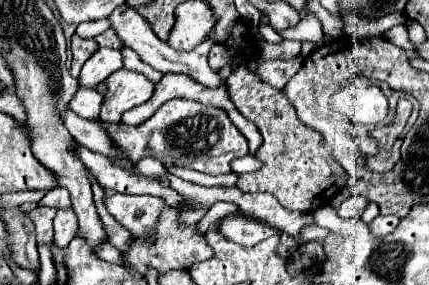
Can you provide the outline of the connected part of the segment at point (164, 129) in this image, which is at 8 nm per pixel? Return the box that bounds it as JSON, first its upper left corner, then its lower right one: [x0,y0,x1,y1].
[107,98,249,174]

